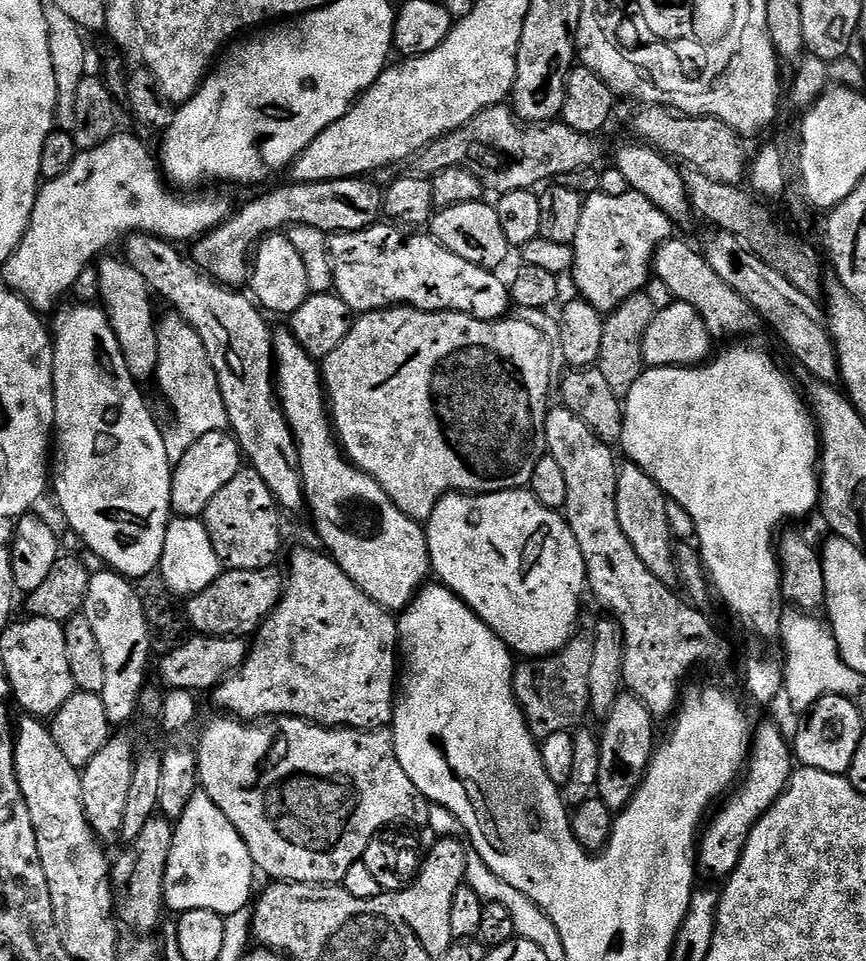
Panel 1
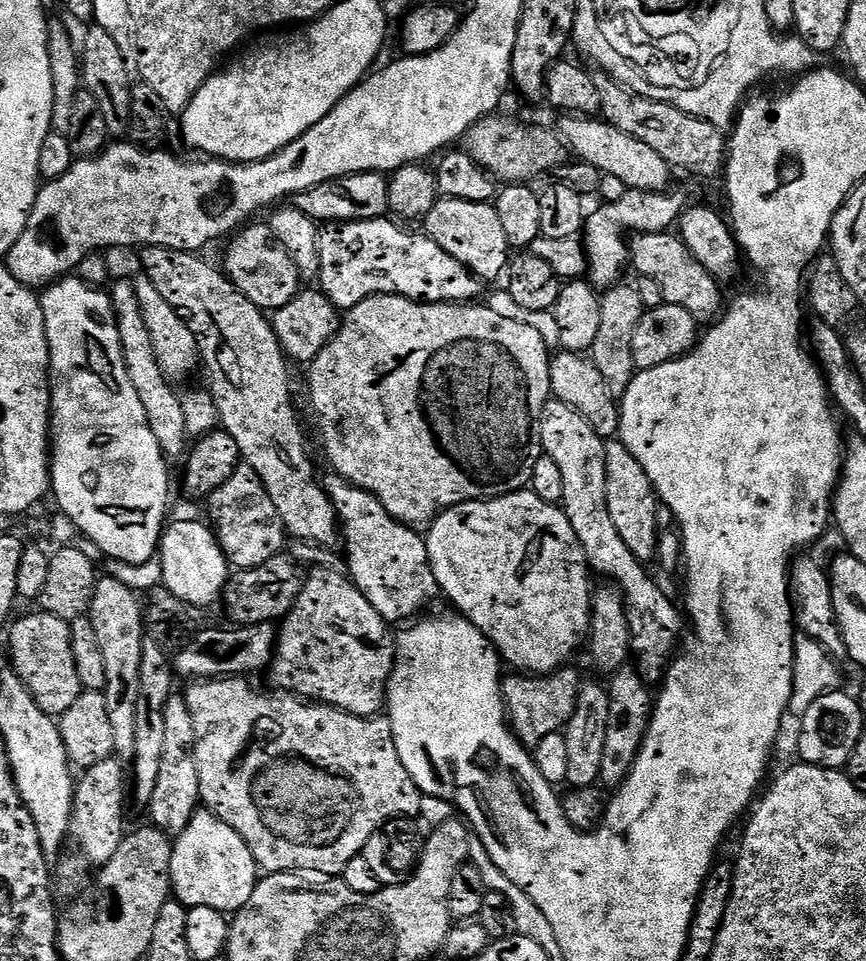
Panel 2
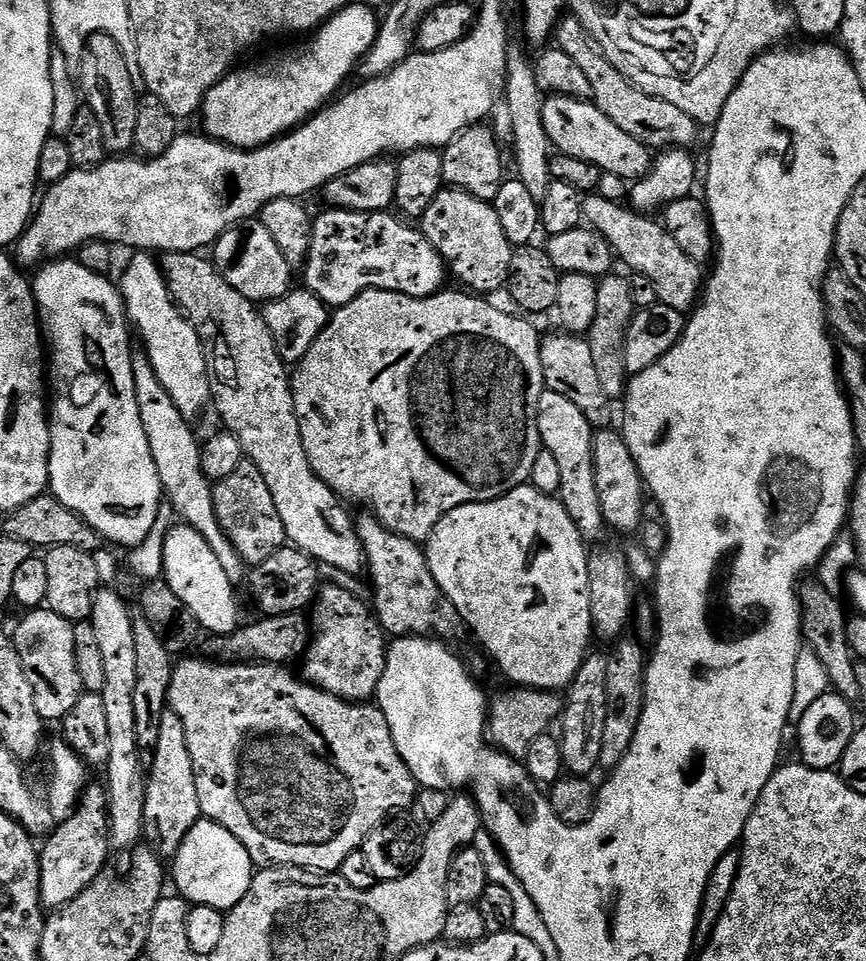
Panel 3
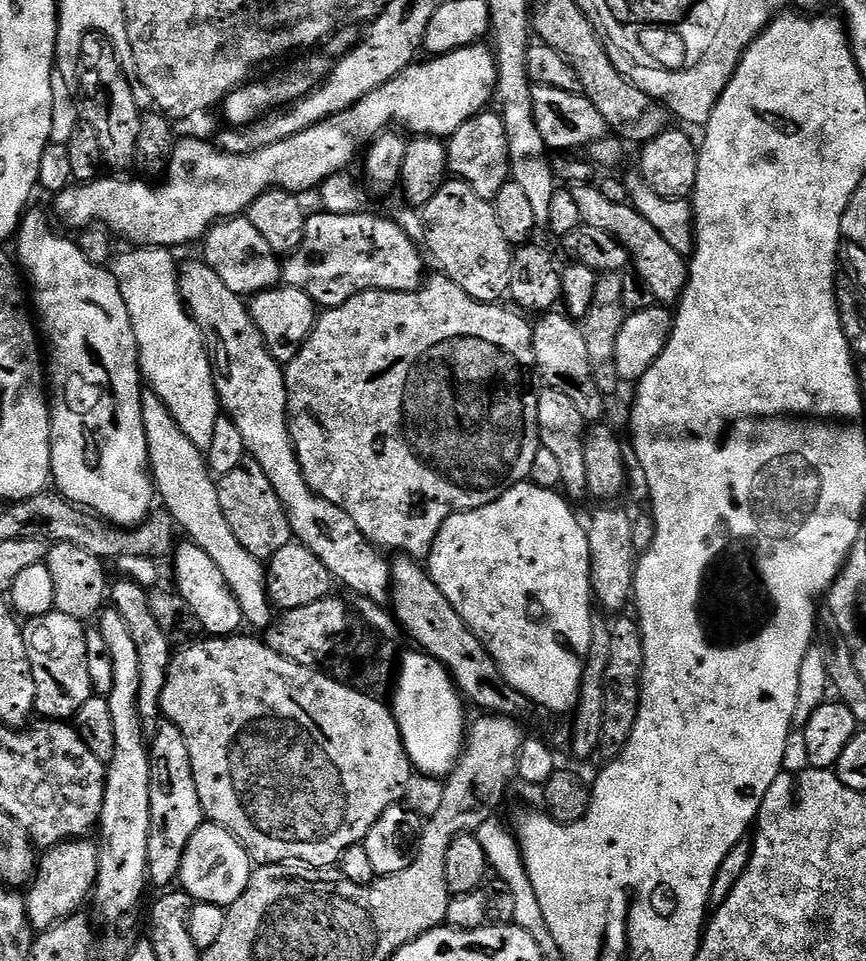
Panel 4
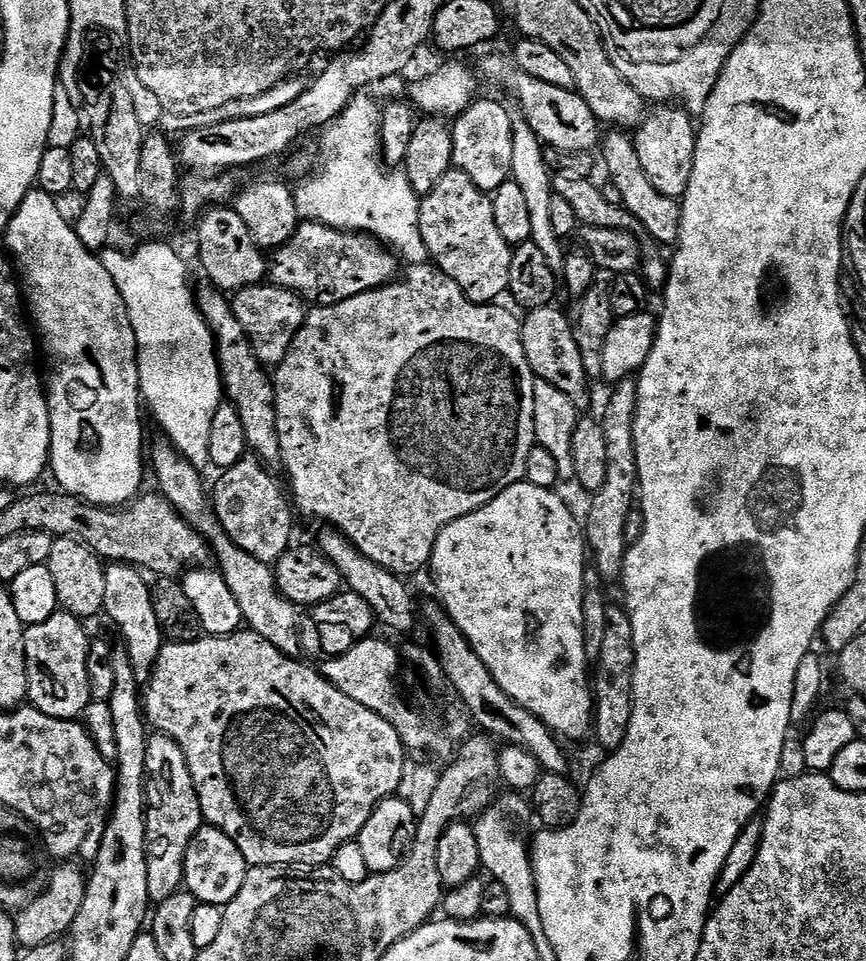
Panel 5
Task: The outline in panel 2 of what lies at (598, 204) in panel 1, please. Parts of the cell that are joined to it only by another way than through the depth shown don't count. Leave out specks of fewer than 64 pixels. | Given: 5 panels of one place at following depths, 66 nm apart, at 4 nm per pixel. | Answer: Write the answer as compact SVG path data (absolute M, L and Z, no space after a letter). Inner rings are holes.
M672 190L658 192L633 192L628 191L622 198L613 204L600 206L596 213L587 217L582 233L585 248L588 249L587 279L593 288L607 290L621 279L624 264L630 260L630 244L627 239L620 240L620 232L616 228L636 228L637 233L642 232L667 232L679 221L681 212L686 207L686 201L680 196L675 196Z

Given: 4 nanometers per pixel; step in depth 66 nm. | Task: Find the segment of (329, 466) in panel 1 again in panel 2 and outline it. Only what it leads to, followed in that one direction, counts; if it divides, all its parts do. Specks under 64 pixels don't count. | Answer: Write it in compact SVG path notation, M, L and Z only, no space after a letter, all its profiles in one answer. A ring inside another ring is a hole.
M335 474L329 477L329 480L323 481L324 491L331 498L336 511L342 533L342 548L348 551L346 572L352 583L389 625L400 626L419 617L423 613L420 611L435 596L441 595L430 566L427 539L421 533L419 536L415 527L393 518L386 506L374 498L374 494L356 488Z

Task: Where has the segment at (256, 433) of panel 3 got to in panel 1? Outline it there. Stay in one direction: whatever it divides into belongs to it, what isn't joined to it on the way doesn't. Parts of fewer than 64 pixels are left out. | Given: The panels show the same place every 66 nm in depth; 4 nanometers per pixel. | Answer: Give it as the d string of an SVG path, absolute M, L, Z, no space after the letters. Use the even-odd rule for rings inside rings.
M133 232L125 237L123 237L122 245L124 244L124 252L122 251L123 259L130 266L134 266L134 270L138 270L138 274L142 274L142 278L146 278L148 287L152 289L153 293L157 297L160 296L169 304L169 309L174 310L175 315L181 316L183 320L191 326L192 329L198 334L198 338L202 338L202 346L206 346L206 354L210 358L210 362L214 366L214 374L218 378L218 386L222 390L222 402L226 402L226 414L229 415L228 427L233 436L236 437L237 442L240 444L240 450L244 453L244 459L254 470L258 470L258 474L262 474L262 482L266 482L266 486L270 486L270 490L274 494L277 505L285 513L296 514L299 508L303 509L305 507L306 501L304 498L304 484L300 480L300 452L296 448L296 439L292 436L292 431L288 425L287 418L284 417L284 410L280 407L280 402L278 399L278 393L276 390L276 382L274 379L274 357L272 354L272 337L273 333L268 332L268 324L264 319L266 319L265 313L261 311L259 307L247 295L243 296L243 291L233 290L225 285L218 283L213 280L211 276L206 275L200 268L197 268L195 264L192 263L191 259L187 255L180 256L180 252L175 243L171 240L163 240L157 236L151 236L145 232Z

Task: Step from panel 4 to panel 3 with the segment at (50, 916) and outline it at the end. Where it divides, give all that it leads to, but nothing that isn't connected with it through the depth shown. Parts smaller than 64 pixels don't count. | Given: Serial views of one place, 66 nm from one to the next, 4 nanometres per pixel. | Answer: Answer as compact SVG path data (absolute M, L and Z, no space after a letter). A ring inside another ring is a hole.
M89 783L80 795L80 803L66 822L57 825L56 831L43 841L40 853L40 903L45 909L55 910L66 906L86 886L105 871L108 852L113 851L112 826L108 820L108 793L103 783Z

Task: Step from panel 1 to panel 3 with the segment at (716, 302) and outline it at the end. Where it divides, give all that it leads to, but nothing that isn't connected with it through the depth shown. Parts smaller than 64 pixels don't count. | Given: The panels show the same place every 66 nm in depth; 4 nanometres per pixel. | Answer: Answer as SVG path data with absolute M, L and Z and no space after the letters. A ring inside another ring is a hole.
M588 194L584 196L584 220L607 238L613 253L619 259L621 256L625 266L633 268L631 271L635 275L645 276L654 282L659 303L670 306L670 310L678 310L681 314L691 313L701 299L706 283L701 265L690 258L690 254L686 254L678 242L674 242L674 238L670 238L659 219L651 220L648 216L627 212L624 207L623 203L607 201L599 194Z

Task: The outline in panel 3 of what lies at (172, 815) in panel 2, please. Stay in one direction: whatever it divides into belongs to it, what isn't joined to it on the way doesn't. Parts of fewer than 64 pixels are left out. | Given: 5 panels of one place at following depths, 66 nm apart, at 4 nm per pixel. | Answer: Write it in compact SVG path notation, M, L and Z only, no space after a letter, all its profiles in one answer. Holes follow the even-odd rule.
M171 710L162 714L162 727L158 729L158 742L154 749L150 771L146 776L148 793L144 807L144 826L151 847L161 857L175 857L186 834L202 819L198 806L198 786L194 762L190 762L190 750L186 746L186 730L182 718Z

